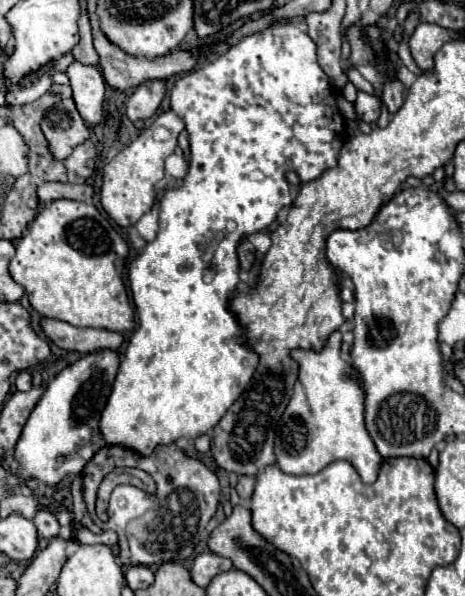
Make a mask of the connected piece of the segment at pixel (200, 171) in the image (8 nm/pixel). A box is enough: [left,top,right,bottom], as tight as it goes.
[101,21,345,455]

